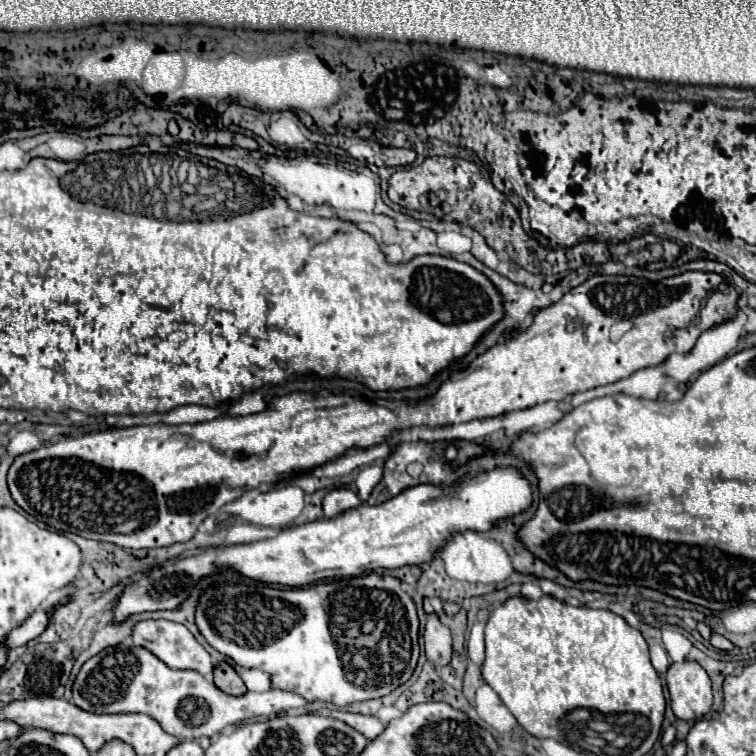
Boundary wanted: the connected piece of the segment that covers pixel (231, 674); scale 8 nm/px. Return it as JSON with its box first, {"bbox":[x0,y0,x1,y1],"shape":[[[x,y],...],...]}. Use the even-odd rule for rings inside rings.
{"bbox":[214,663,246,695],"shape":[[[220,663],[214,669],[214,685],[220,691],[228,693],[228,695],[244,695],[246,693],[244,681],[238,677],[238,673],[234,671],[234,667],[228,665],[228,663]]]}

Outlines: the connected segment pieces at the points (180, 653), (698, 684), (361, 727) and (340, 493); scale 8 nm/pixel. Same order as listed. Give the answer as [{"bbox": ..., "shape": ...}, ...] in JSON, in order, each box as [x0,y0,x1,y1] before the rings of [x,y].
[{"bbox":[132,619,214,681],"shape":[[[146,619],[146,621],[140,621],[132,629],[132,643],[150,649],[158,659],[162,659],[172,669],[194,669],[194,671],[202,673],[208,681],[212,679],[214,665],[212,665],[212,659],[210,659],[208,651],[180,623],[164,621],[164,619]]]},{"bbox":[666,661,712,721],"shape":[[[696,661],[672,663],[666,673],[670,705],[678,719],[698,721],[712,707],[710,677]]]},{"bbox":[330,711,384,739],"shape":[[[330,711],[330,715],[334,719],[340,719],[344,723],[348,723],[350,727],[354,727],[356,731],[360,731],[366,739],[374,739],[376,735],[380,735],[384,731],[384,723],[380,723],[376,717],[368,717],[368,715],[356,715],[356,713],[348,713],[348,711]]]},{"bbox":[322,489,360,517],"shape":[[[334,489],[334,491],[326,493],[326,497],[322,499],[322,511],[326,517],[336,517],[356,505],[360,505],[360,499],[356,493],[348,491],[348,489]]]}]

